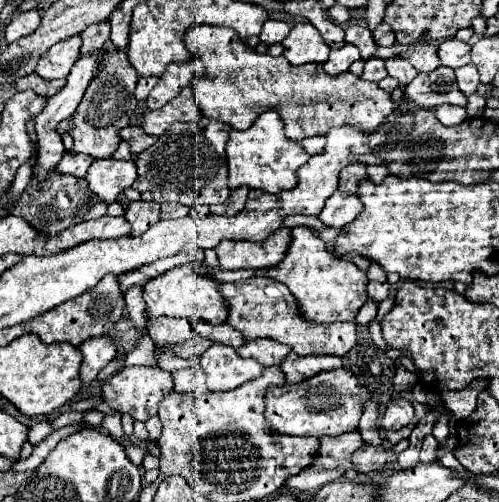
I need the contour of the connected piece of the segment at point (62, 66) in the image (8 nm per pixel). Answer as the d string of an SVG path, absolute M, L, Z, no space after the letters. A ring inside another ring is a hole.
M71 35L59 43L53 45L45 55L41 55L35 73L43 79L65 79L73 67L73 63L79 59L79 47L81 37Z

